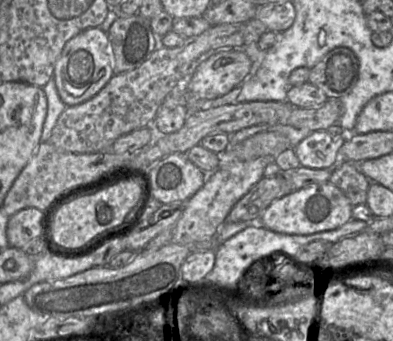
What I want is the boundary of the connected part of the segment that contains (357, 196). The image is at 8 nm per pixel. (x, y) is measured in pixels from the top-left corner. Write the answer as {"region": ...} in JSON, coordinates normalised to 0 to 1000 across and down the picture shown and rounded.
{"region":[[[865,469],[845,496],[835,528],[863,551],[896,604],[931,598],[941,528],[916,501],[913,478]]]}

